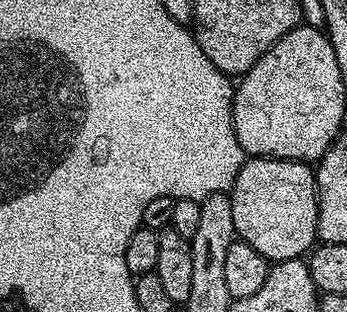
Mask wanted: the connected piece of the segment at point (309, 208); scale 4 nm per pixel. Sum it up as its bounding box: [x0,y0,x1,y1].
[228,157,318,263]

